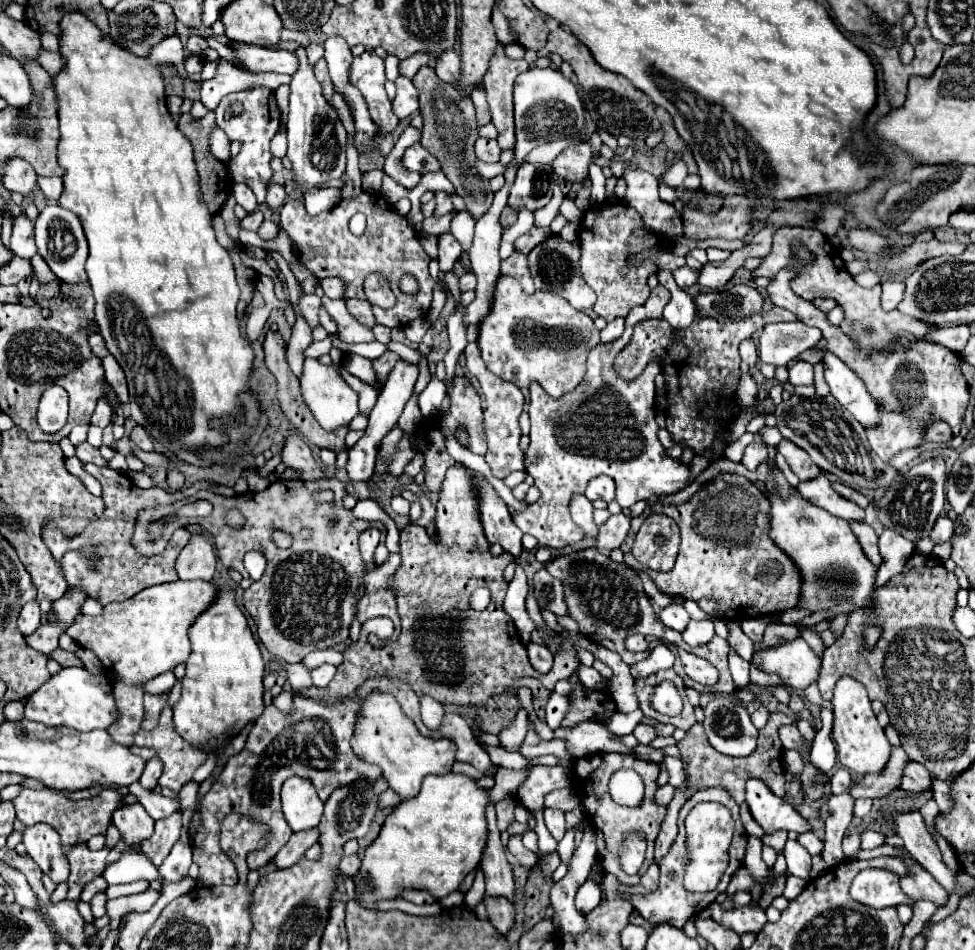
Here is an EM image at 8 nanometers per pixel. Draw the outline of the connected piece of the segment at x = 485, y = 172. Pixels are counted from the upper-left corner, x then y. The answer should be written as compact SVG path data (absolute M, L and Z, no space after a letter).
M476 160L476 170L478 170L484 178L492 178L492 176L496 176L496 174L504 174L506 166L502 166L502 164L484 164L482 160Z

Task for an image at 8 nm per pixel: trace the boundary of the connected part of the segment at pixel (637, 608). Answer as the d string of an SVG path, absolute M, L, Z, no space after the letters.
M586 548L586 550L570 552L570 554L564 554L564 556L558 556L546 562L546 570L562 582L568 614L578 622L580 634L584 634L586 638L590 638L592 642L600 646L606 646L608 650L618 652L628 664L632 664L632 656L626 658L626 648L622 646L622 640L628 634L642 632L642 634L658 636L664 642L686 648L688 652L706 658L712 666L716 666L720 674L716 682L716 692L728 692L728 644L726 640L720 636L714 636L708 646L700 646L700 648L690 648L688 644L684 644L682 636L676 630L670 630L668 626L660 624L660 618L656 616L656 612L650 606L649 597L642 592L642 588L636 584L632 586L632 568L610 560L608 556L600 554L596 548Z

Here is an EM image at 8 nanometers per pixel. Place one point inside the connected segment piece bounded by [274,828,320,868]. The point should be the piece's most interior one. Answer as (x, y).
(299, 842)

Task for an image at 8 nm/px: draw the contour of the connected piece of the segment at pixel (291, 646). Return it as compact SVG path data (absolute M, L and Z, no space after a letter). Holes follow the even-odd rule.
M324 478L324 480L316 480L316 482L304 482L304 480L278 480L272 482L266 490L262 492L244 492L232 498L218 498L218 504L214 506L214 514L212 518L204 518L204 520L196 520L196 524L204 526L204 530L212 536L212 542L218 550L218 558L222 560L222 564L226 564L232 570L238 570L244 574L244 578L248 578L242 558L248 550L262 550L266 554L268 566L266 572L260 580L252 582L250 588L244 590L244 608L250 612L250 616L256 622L258 628L258 638L264 642L266 650L274 656L278 656L278 660L284 662L302 662L302 658L312 652L312 650L322 650L322 648L330 648L332 644L344 642L348 638L348 628L356 616L356 602L362 594L362 574L364 574L364 562L360 558L360 534L372 526L380 528L378 522L366 522L366 520L358 520L350 514L350 510L346 510L342 506L342 496L346 494L346 488L340 480L336 478ZM318 488L330 488L334 492L334 502L326 502L326 504L314 504L312 502L312 492ZM230 510L238 510L242 512L242 516L246 518L244 526L228 526L222 524L220 526L220 512L230 512ZM274 530L286 532L292 536L292 546L282 550L274 544L272 534ZM288 606L304 606L304 612L298 612L298 608L288 610Z

